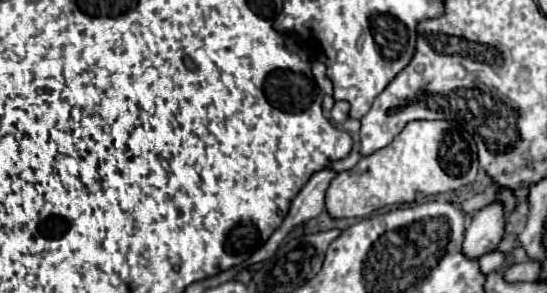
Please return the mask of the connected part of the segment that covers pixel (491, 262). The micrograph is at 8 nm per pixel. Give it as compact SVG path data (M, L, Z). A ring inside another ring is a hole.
M493 249L493 251L489 251L487 255L483 255L481 259L479 259L479 265L481 265L481 271L487 275L487 273L493 273L493 271L501 271L503 267L505 267L505 263L507 263L507 255L503 253L503 251L499 251L499 249Z

